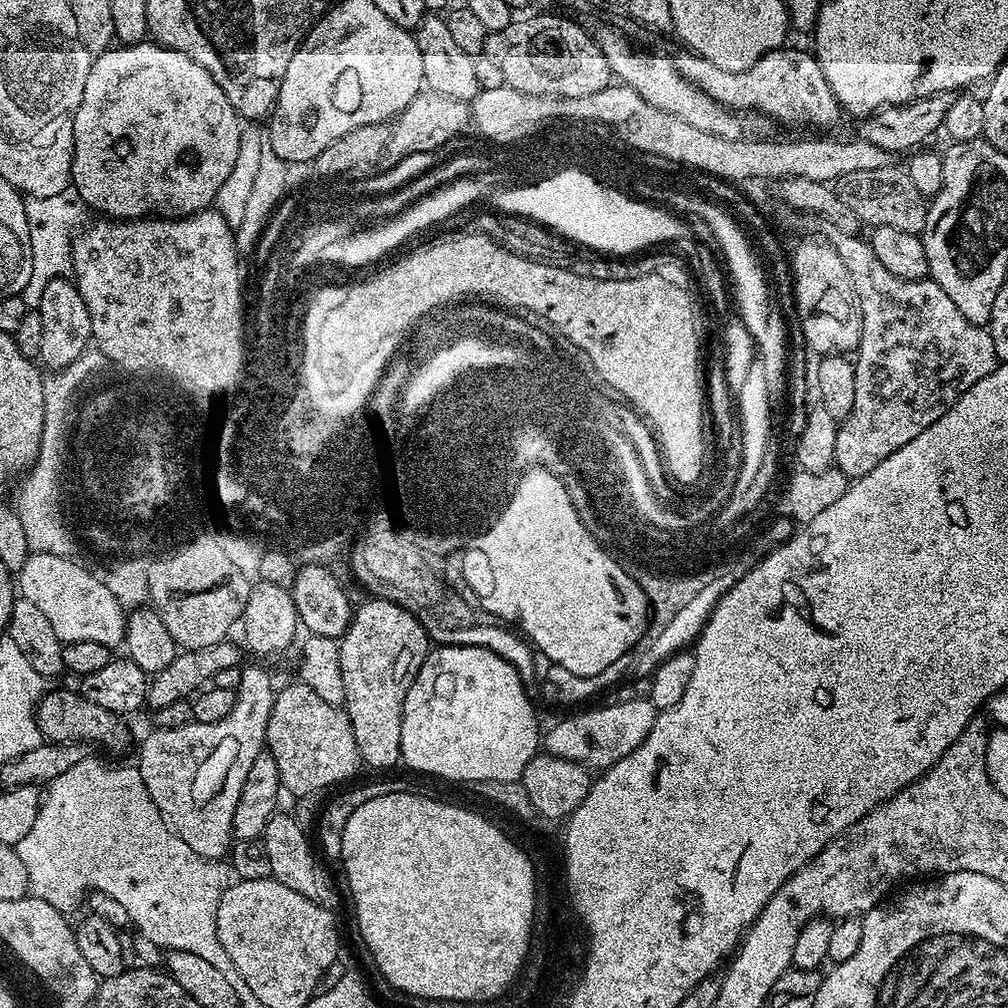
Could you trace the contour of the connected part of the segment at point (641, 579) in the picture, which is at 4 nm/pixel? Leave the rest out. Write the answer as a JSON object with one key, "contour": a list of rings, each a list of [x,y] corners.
{"contour":[[[632,572],[631,577],[638,582],[646,594],[651,608],[650,623],[643,638],[635,644],[627,655],[612,662],[606,670],[602,670],[601,674],[578,675],[571,673],[565,667],[549,665],[549,670],[542,684],[542,696],[546,701],[558,706],[570,706],[578,703],[581,705],[594,694],[615,687],[625,678],[647,679],[664,660],[668,660],[678,651],[683,651],[699,637],[703,631],[704,621],[712,612],[713,606],[707,602],[698,602],[700,595],[693,591],[693,582],[685,582],[684,580],[670,582],[657,579],[656,576],[648,576],[648,572]]]}

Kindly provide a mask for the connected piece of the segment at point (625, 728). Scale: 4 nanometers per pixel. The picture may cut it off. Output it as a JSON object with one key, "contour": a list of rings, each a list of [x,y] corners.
{"contour":[[[647,698],[583,711],[577,716],[568,716],[558,721],[549,732],[547,729],[542,736],[542,748],[549,756],[572,760],[592,770],[606,769],[614,762],[626,758],[626,754],[638,750],[646,734],[650,734],[658,715],[652,701]]]}

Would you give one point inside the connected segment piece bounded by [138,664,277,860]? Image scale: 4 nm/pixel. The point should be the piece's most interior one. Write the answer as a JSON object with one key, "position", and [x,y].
{"position":[194,773]}

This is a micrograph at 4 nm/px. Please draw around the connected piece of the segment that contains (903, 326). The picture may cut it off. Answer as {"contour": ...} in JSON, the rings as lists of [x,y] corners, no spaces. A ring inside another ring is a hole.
{"contour":[[[860,238],[849,239],[847,243],[848,252],[846,251],[844,256],[844,265],[850,274],[850,282],[856,295],[856,307],[860,310],[860,344],[854,350],[854,367],[856,370],[854,374],[854,402],[844,420],[839,421],[836,430],[834,464],[835,467],[840,469],[843,476],[859,478],[870,474],[870,470],[874,470],[874,466],[878,466],[878,462],[890,458],[890,454],[894,454],[894,450],[898,450],[902,446],[906,446],[906,442],[918,438],[918,434],[922,434],[922,430],[926,430],[926,426],[938,422],[938,418],[942,418],[942,414],[946,414],[948,407],[962,393],[970,390],[970,386],[974,386],[974,382],[982,382],[982,378],[986,378],[996,369],[998,361],[994,350],[994,338],[988,333],[987,327],[972,324],[966,318],[962,318],[962,310],[958,310],[958,306],[954,306],[954,302],[950,302],[950,298],[946,295],[946,290],[942,290],[942,286],[935,284],[931,278],[923,280],[898,278],[894,274],[890,274],[890,270],[886,270],[886,266],[882,266],[882,262],[878,262],[878,258],[874,258],[871,243],[864,241],[863,244]]]}

